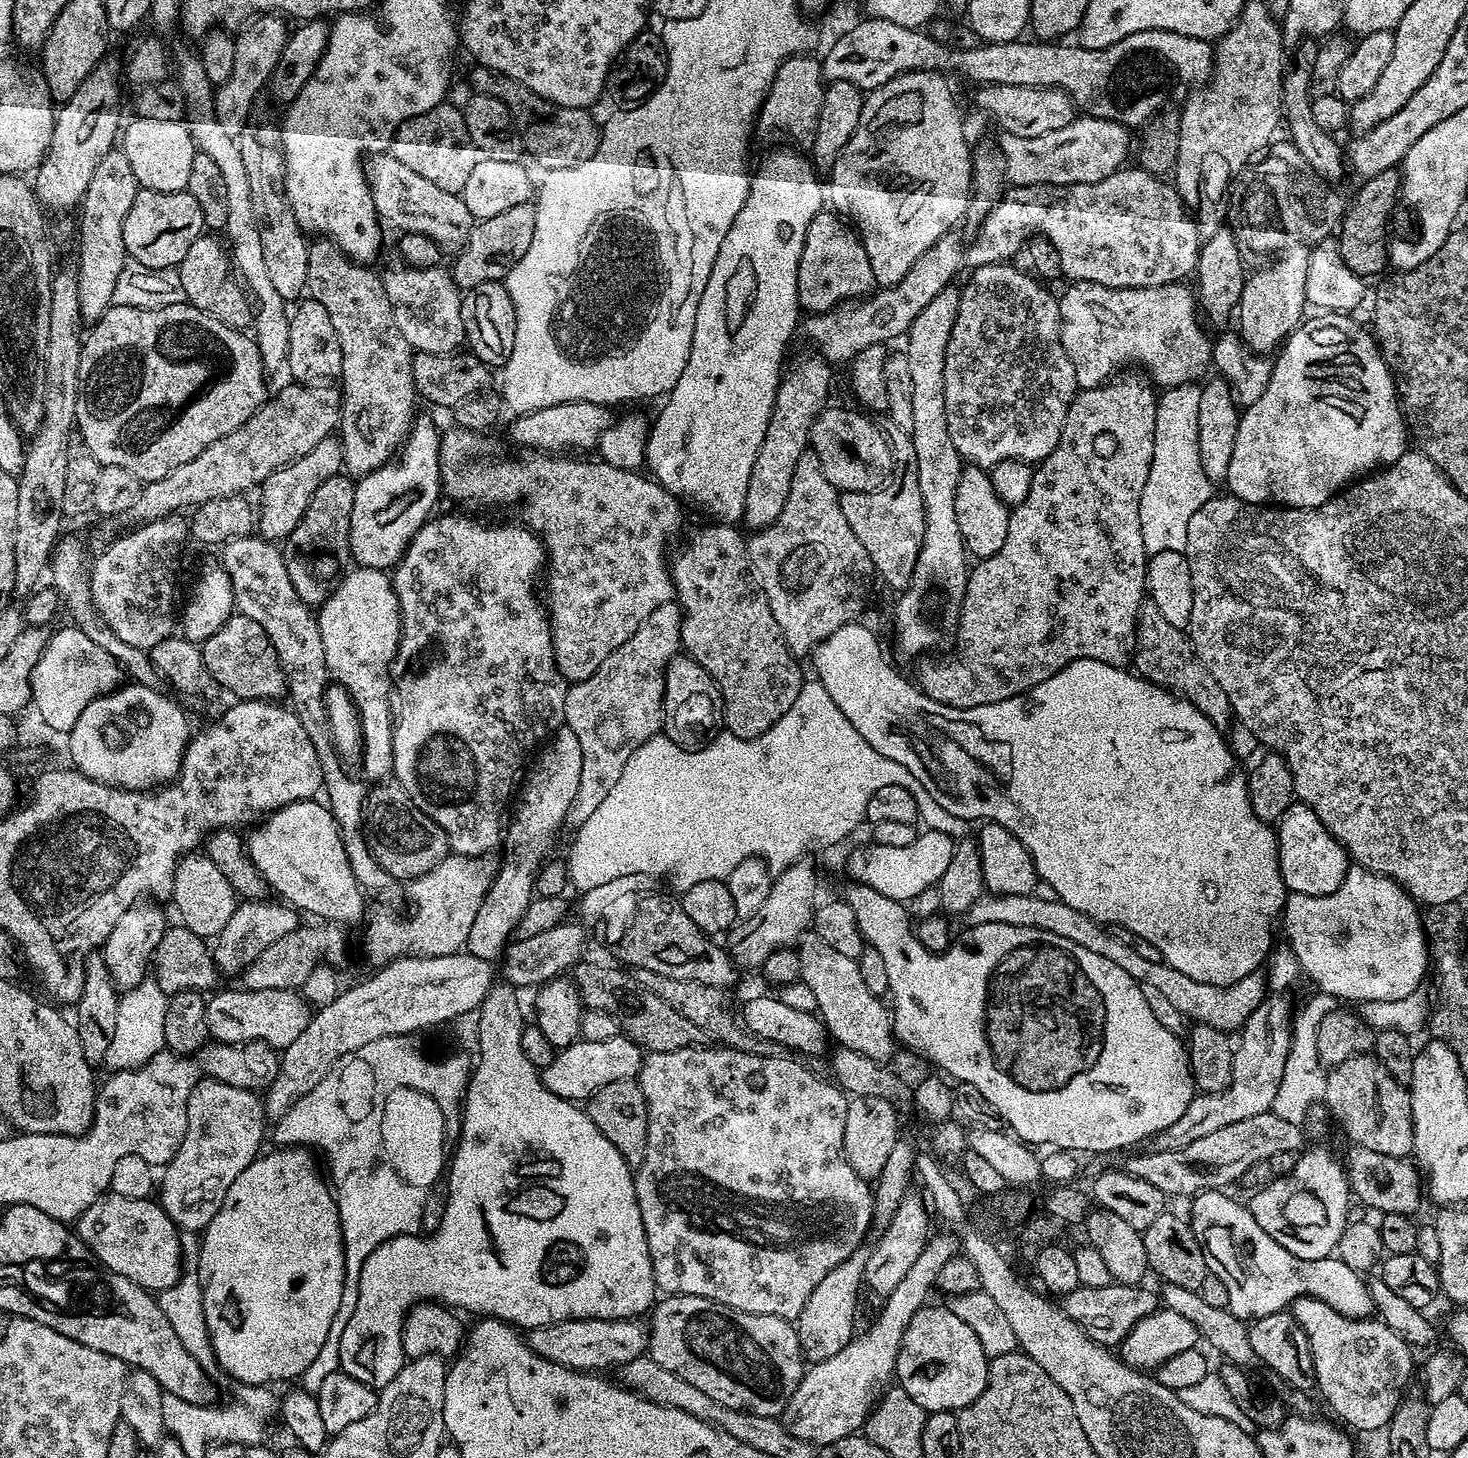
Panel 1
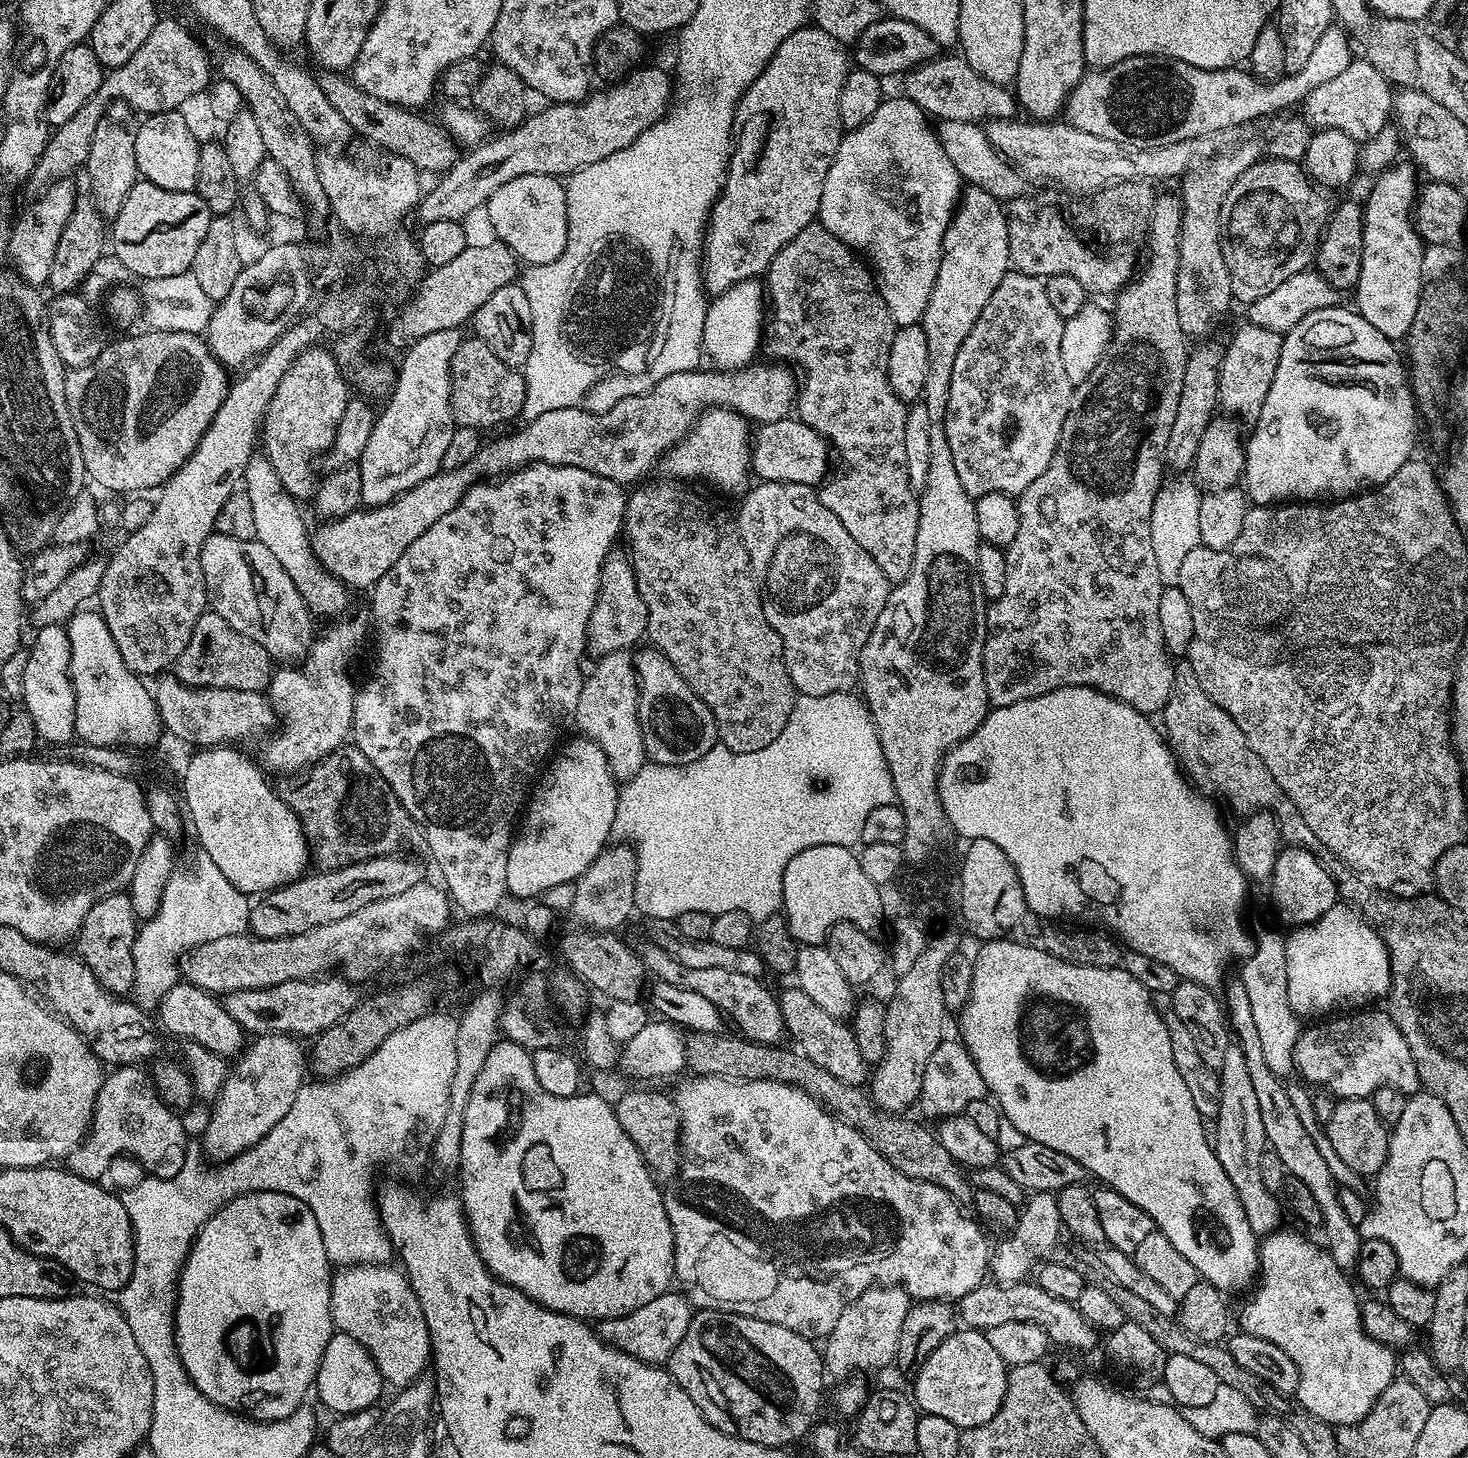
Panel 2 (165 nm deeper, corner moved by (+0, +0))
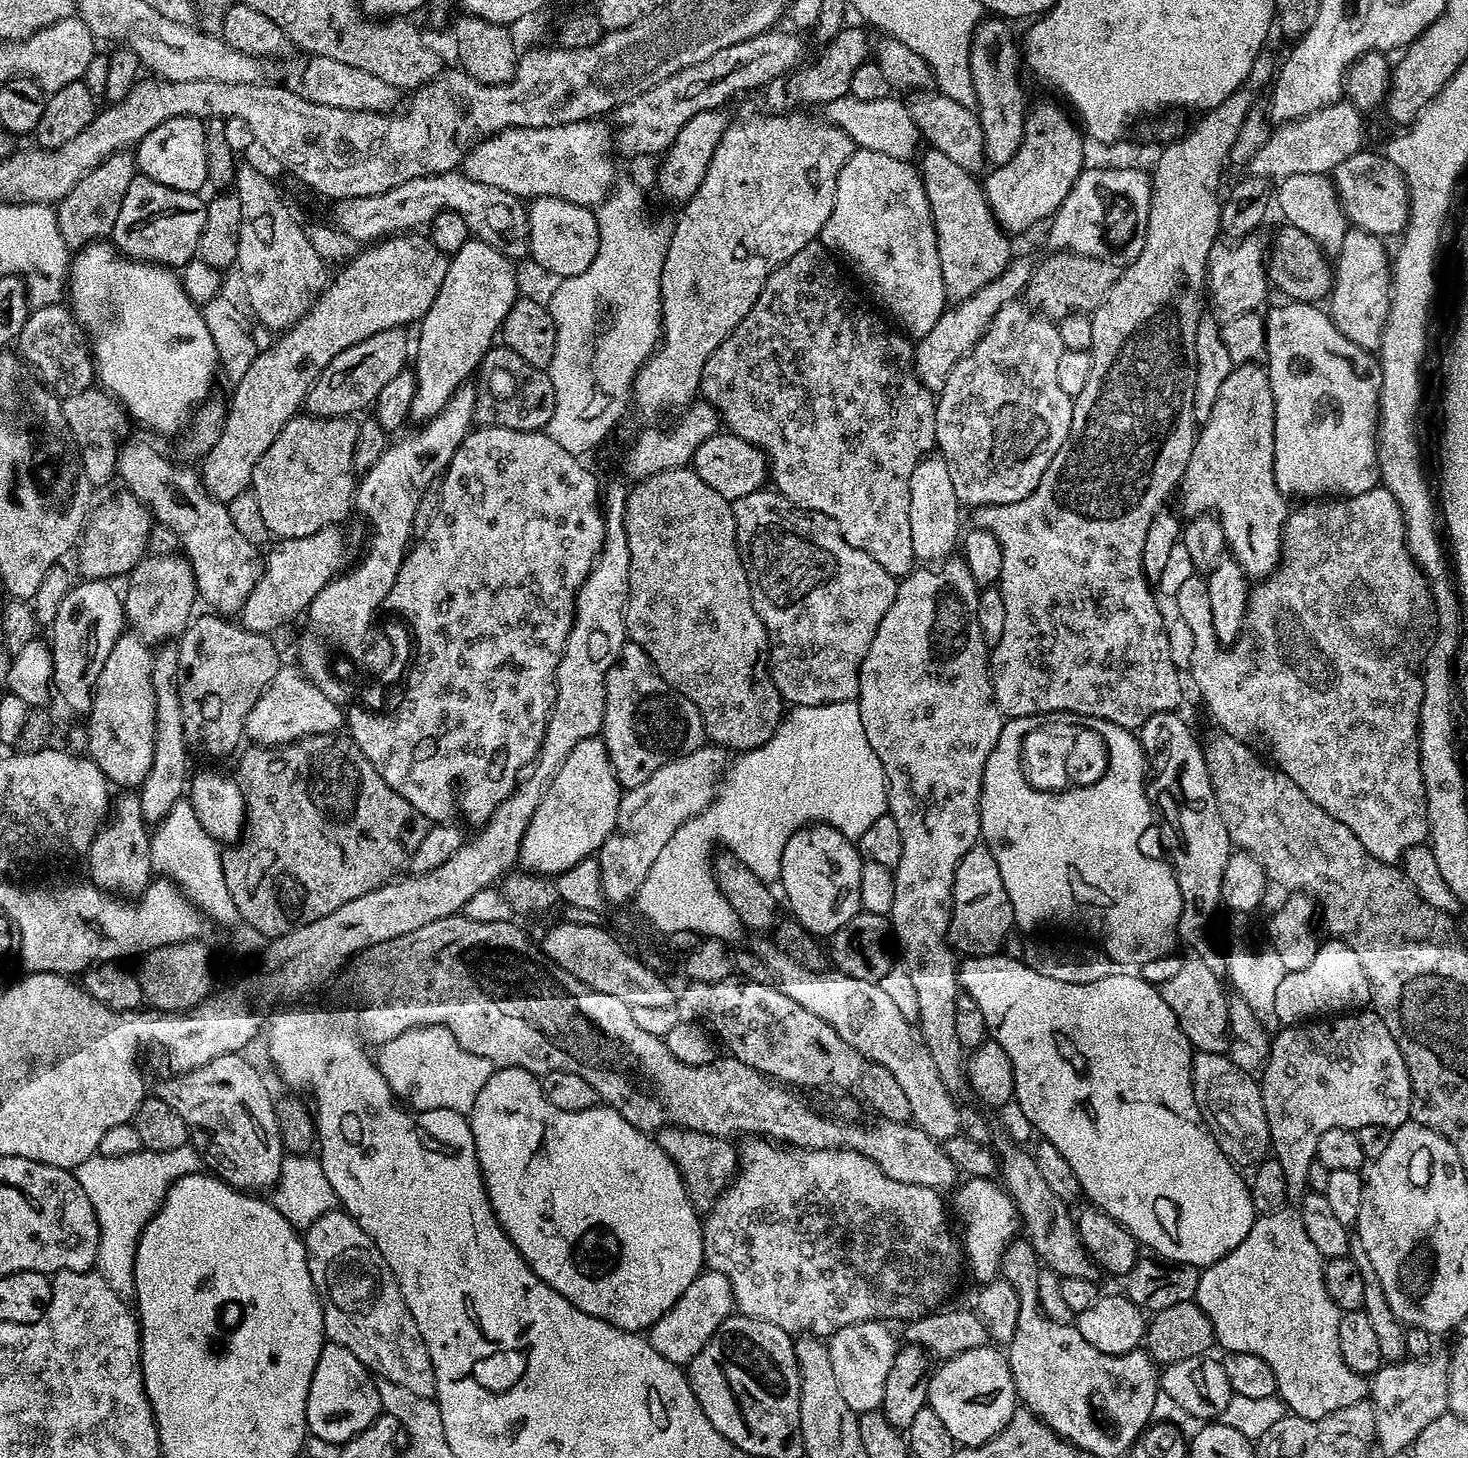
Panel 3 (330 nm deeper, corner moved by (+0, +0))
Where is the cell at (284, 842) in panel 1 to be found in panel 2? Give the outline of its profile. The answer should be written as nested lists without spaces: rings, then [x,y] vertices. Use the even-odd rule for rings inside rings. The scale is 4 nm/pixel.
[[[210,746],[195,753],[180,781],[184,792],[183,803],[190,814],[201,851],[226,875],[232,886],[247,896],[258,896],[299,880],[310,862],[310,849],[300,819],[283,797],[272,790],[263,775],[263,769],[238,748]]]

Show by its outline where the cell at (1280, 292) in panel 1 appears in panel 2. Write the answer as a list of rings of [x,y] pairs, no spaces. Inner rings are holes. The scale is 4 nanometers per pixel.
[[[1244,322],[1233,334],[1232,341],[1224,348],[1224,357],[1220,363],[1218,404],[1225,413],[1244,422],[1254,422],[1258,418],[1266,402],[1266,394],[1270,394],[1270,382],[1274,382],[1274,370],[1278,370],[1283,345],[1281,333],[1266,330],[1251,322]]]

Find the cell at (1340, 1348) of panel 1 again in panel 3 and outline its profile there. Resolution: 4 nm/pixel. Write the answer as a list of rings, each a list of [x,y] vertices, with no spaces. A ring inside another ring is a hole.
[[[1281,1208],[1277,1211],[1280,1216],[1276,1216],[1273,1212],[1265,1216],[1257,1215],[1250,1234],[1246,1234],[1246,1238],[1242,1238],[1242,1242],[1238,1246],[1234,1246],[1234,1250],[1230,1250],[1218,1262],[1208,1265],[1201,1271],[1195,1302],[1199,1304],[1201,1310],[1205,1312],[1206,1317],[1213,1324],[1215,1343],[1219,1347],[1224,1347],[1225,1353],[1258,1354],[1258,1358],[1262,1358],[1262,1362],[1267,1362],[1270,1365],[1270,1370],[1274,1370],[1276,1395],[1284,1401],[1287,1411],[1293,1416],[1317,1420],[1318,1418],[1326,1418],[1326,1414],[1334,1414],[1334,1410],[1354,1406],[1358,1401],[1365,1399],[1369,1395],[1370,1384],[1365,1377],[1350,1370],[1350,1366],[1346,1366],[1346,1362],[1342,1358],[1342,1350],[1338,1350],[1338,1322],[1342,1313],[1326,1290],[1326,1282],[1324,1281],[1325,1257],[1321,1256],[1319,1250],[1314,1247],[1314,1242],[1310,1242],[1310,1234],[1306,1234],[1306,1226],[1302,1226],[1300,1216],[1292,1216],[1292,1212],[1284,1212]]]

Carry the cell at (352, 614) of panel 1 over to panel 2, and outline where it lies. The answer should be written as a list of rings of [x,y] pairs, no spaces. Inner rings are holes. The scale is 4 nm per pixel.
[[[254,454],[250,458],[242,484],[242,490],[252,504],[256,539],[262,542],[262,546],[266,546],[266,550],[270,550],[270,554],[274,554],[274,558],[278,558],[278,562],[282,562],[282,570],[286,570],[286,574],[290,574],[290,582],[298,586],[298,594],[302,594],[313,617],[339,617],[343,613],[340,611],[348,604],[350,589],[321,568],[312,549],[310,528],[304,525],[304,516],[300,513],[301,505],[286,490],[286,486],[282,486],[282,478],[278,478],[278,470],[270,466],[267,456]]]

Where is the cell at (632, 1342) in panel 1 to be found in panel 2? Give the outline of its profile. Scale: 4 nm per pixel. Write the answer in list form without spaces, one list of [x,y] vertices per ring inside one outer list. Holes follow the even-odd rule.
[[[669,1290],[662,1293],[654,1302],[646,1302],[646,1306],[638,1306],[625,1316],[599,1321],[598,1335],[611,1346],[638,1358],[644,1364],[664,1366],[669,1363],[686,1334],[686,1326],[690,1326],[694,1309],[688,1303],[688,1297],[679,1290]]]

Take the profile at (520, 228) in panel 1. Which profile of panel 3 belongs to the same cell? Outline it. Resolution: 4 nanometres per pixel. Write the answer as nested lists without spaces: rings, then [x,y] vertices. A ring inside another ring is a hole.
[[[403,327],[382,330],[378,334],[370,334],[370,338],[342,350],[342,354],[338,354],[338,358],[334,358],[334,362],[330,362],[330,366],[326,366],[326,370],[322,370],[322,374],[310,386],[306,401],[307,415],[351,417],[356,414],[352,412],[360,412],[363,408],[371,409],[375,405],[378,394],[382,394],[382,386],[386,386],[386,382],[390,382],[390,378],[394,378],[399,372],[405,371],[407,364],[404,363],[407,360],[409,363],[410,336],[408,340],[408,336],[404,332],[407,331]]]

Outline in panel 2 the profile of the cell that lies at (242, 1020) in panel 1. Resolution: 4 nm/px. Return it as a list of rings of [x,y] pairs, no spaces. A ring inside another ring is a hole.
[[[177,981],[176,985],[158,1001],[156,1010],[162,1028],[164,1026],[172,1035],[182,1038],[181,1040],[206,1046],[212,1053],[228,1058],[231,1057],[230,1054],[237,1055],[245,1047],[246,1033],[240,1024],[225,1011],[223,1005],[220,1005],[211,993],[201,990],[188,981]]]

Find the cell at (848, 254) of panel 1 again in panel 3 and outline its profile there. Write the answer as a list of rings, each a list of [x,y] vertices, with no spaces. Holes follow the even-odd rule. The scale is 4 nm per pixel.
[[[813,242],[802,246],[802,250],[794,254],[794,258],[779,264],[768,275],[766,286],[762,286],[762,294],[758,294],[758,302],[750,306],[750,314],[746,314],[746,318],[738,322],[736,329],[720,343],[718,350],[710,354],[706,366],[702,366],[699,395],[716,409],[716,415],[720,417],[727,431],[734,436],[741,436],[767,455],[770,480],[771,483],[776,483],[773,484],[775,491],[785,496],[795,508],[826,514],[826,518],[836,523],[842,538],[846,538],[850,546],[870,554],[870,558],[874,558],[874,562],[878,562],[878,566],[882,566],[890,575],[903,578],[918,564],[914,554],[914,542],[910,542],[908,479],[910,474],[914,474],[914,466],[920,459],[936,448],[936,396],[929,388],[922,386],[922,382],[912,370],[913,345],[895,327],[887,328],[883,315],[875,316],[860,301],[859,294],[852,289],[851,282],[840,273],[840,268],[835,262],[837,263],[833,253],[823,244]]]

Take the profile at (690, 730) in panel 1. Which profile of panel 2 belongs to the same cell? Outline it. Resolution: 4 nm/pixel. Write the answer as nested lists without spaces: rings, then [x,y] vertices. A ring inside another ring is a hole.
[[[644,647],[634,656],[636,682],[640,685],[636,713],[644,739],[644,755],[653,764],[678,766],[694,762],[711,748],[717,747],[716,719],[706,702],[702,702],[702,698],[690,690],[682,674],[674,670],[670,658],[656,648]]]

